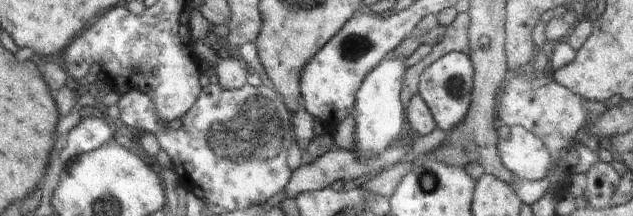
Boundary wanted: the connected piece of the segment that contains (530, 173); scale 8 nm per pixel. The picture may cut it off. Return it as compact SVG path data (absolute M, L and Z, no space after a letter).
M511 126L506 141L498 142L501 161L509 172L529 181L548 176L553 167L552 154L545 142L521 126Z

